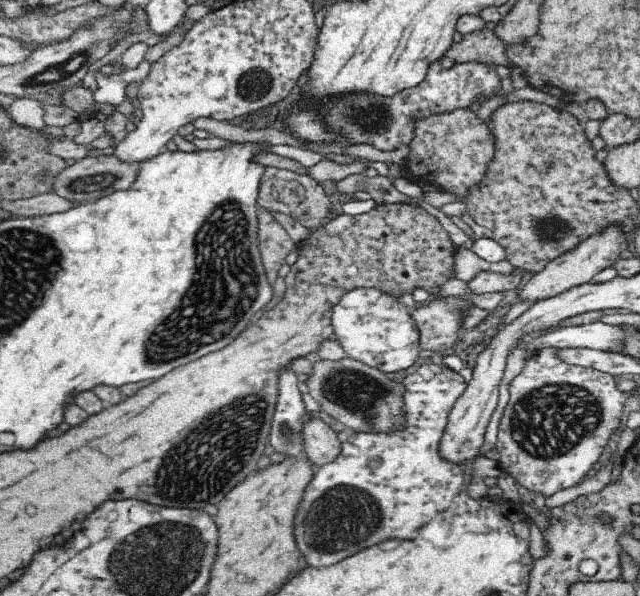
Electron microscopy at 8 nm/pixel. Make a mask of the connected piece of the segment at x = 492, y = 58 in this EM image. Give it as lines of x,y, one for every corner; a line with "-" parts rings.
483,28
463,35
461,42
452,45
445,55
455,61
455,64
476,62
485,65
515,67
504,56
506,43
493,30

